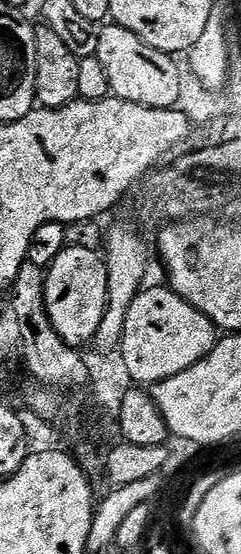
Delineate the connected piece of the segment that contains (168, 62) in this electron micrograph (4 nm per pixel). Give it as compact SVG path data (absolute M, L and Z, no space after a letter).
M117 25L103 26L98 36L100 45L96 57L104 65L110 90L117 98L145 107L176 108L183 72L174 64L173 54L152 49L136 33Z

